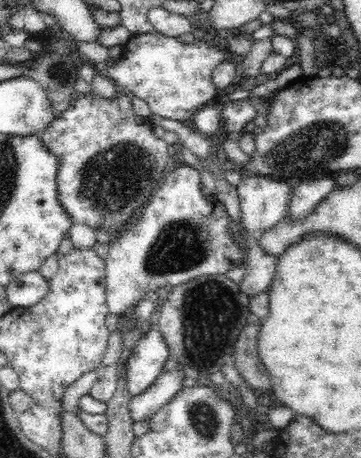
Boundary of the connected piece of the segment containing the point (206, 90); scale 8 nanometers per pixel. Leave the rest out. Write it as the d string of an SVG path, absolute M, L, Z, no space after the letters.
M157 32L142 33L134 35L122 46L122 56L119 61L102 72L108 79L113 79L125 93L130 91L135 97L143 99L149 105L151 114L147 117L149 122L155 118L185 122L193 118L193 114L207 101L214 99L217 95L217 88L212 82L212 71L225 59L225 52L217 46L196 39L196 42L187 44L179 42L177 38L167 37Z

